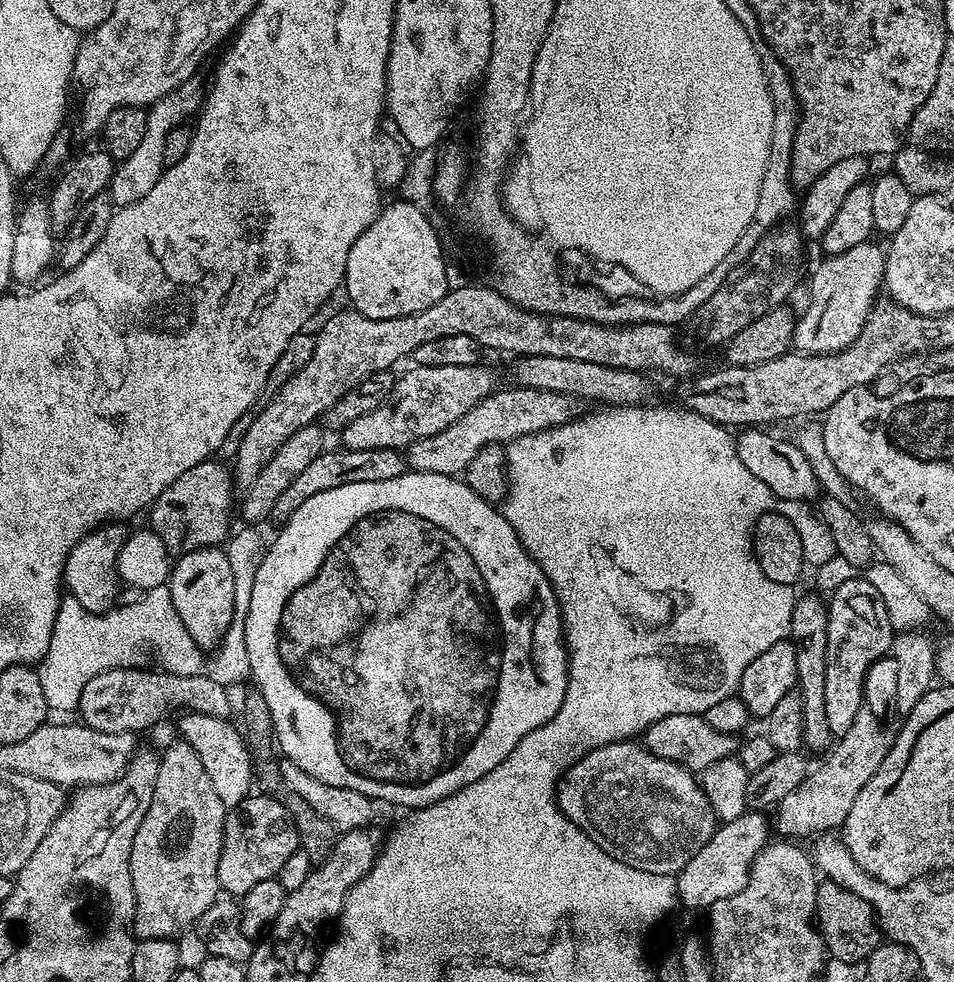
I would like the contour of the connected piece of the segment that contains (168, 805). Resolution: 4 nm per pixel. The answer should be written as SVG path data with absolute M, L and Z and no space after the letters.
M177 739L177 744L162 752L154 798L134 836L130 856L136 899L134 932L140 940L179 937L199 922L221 895L218 864L226 819L222 797L198 754L184 739Z

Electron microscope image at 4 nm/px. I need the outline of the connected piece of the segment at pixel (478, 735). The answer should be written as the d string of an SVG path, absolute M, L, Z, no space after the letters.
M406 470L398 478L386 478L386 482L350 482L350 486L334 486L334 490L322 490L322 494L314 494L314 498L306 498L290 518L279 525L280 533L276 541L267 545L262 566L258 566L258 574L254 578L254 590L250 590L250 606L243 613L244 620L244 652L246 663L250 669L251 679L256 679L255 687L266 698L266 706L270 706L272 724L276 727L276 742L279 751L294 766L302 766L306 774L314 774L318 782L330 782L330 786L346 786L346 790L358 790L362 794L371 796L373 801L385 800L388 804L401 804L407 810L419 810L430 804L437 804L447 796L452 796L459 788L467 784L473 784L475 780L481 780L494 766L498 766L534 730L538 730L546 722L558 714L562 702L566 698L566 686L568 685L568 657L563 647L548 648L540 652L536 660L532 657L532 639L536 636L536 619L539 616L559 617L560 603L552 589L552 583L544 576L544 571L534 562L534 558L522 546L514 526L506 522L503 511L495 503L483 500L468 486L463 479L447 476L446 474L426 474L425 472L413 472Z

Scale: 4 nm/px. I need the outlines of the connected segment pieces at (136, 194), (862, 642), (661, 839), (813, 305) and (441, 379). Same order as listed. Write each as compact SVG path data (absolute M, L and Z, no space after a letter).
M196 78L187 80L182 86L175 88L170 95L162 97L147 109L148 121L142 143L135 148L134 154L130 154L130 158L119 161L115 165L112 179L108 182L106 192L112 197L113 205L133 204L146 198L146 194L150 194L154 182L158 182L158 178L166 167L164 163L166 134L170 134L170 130L181 127L185 122L191 121L205 103L206 92L202 84L200 88L198 81L199 79Z
M853 578L842 582L837 586L836 591L831 593L828 605L828 633L826 634L826 723L830 725L833 737L839 738L846 734L846 730L850 730L850 726L854 722L854 718L858 718L858 710L861 702L864 701L864 679L870 670L870 666L874 666L874 662L878 662L883 656L888 655L888 648L891 646L894 639L894 629L886 606L882 602L882 598L878 594L878 590L874 590L872 583L866 578Z
M618 740L587 752L582 759L575 761L572 767L563 773L556 793L556 803L562 814L582 829L591 840L606 854L646 870L650 874L676 876L706 846L706 842L715 834L718 821L704 793L701 781L684 765L658 758L658 754L648 751L643 743L632 740Z
M867 240L858 246L850 246L850 250L840 252L837 256L828 256L816 268L812 276L812 285L808 288L808 305L804 313L799 313L796 321L796 329L792 335L795 351L810 356L828 356L831 352L840 352L846 346L862 334L864 323L868 321L868 315L872 312L872 305L877 303L884 283L884 258L886 252L879 248L876 242Z
M477 362L470 366L422 366L416 364L403 377L397 379L392 387L392 397L385 400L382 406L370 410L370 414L362 414L362 418L354 418L342 430L343 447L350 450L378 450L379 448L395 448L397 450L407 449L408 445L418 442L418 438L430 438L430 434L438 434L446 430L466 410L474 410L482 398L486 398L497 387L496 376L488 368L483 368L483 363Z

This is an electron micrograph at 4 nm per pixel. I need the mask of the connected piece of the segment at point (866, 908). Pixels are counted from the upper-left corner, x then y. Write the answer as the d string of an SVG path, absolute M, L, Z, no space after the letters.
M824 878L816 885L816 915L814 923L824 939L827 955L834 960L859 965L882 943L882 933L872 914L872 907L858 894L846 890L841 884Z

